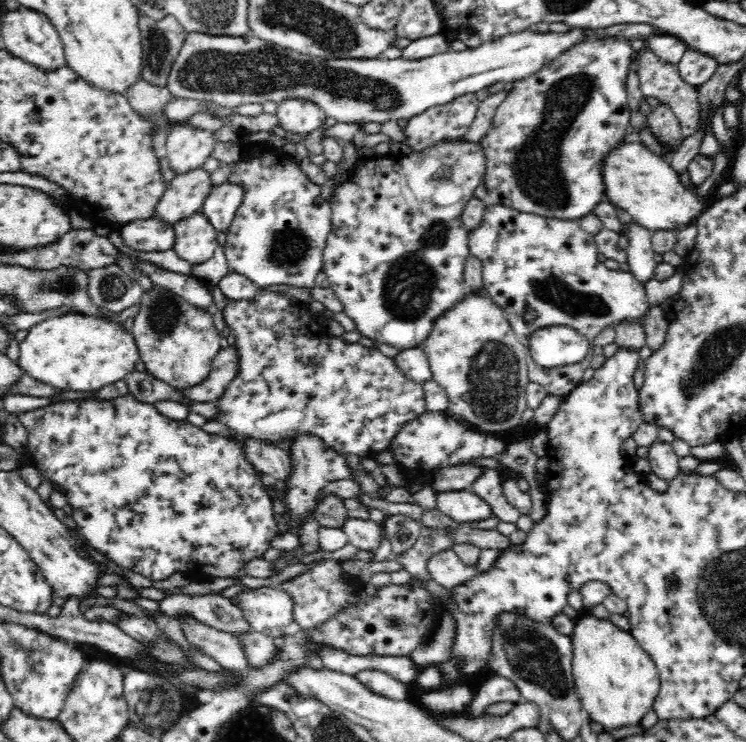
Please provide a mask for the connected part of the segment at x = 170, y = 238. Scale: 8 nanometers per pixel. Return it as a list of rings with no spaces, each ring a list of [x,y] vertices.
[[[152,217],[123,224],[119,237],[137,252],[162,252],[173,248],[175,232],[173,225]]]

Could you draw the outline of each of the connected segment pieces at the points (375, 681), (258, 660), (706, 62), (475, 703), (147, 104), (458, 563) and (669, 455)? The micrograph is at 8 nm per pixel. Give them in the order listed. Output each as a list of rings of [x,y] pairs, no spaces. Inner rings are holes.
[[[368,670],[358,672],[355,675],[367,689],[374,691],[382,696],[391,698],[392,700],[413,700],[408,692],[406,684],[395,679],[393,676],[382,671]]]
[[[246,631],[234,635],[248,659],[249,670],[262,669],[275,660],[274,656],[278,656],[278,639],[266,633]]]
[[[688,49],[677,65],[682,79],[696,87],[704,84],[716,72],[719,64],[712,56]]]
[[[495,674],[480,686],[469,706],[468,714],[470,717],[480,716],[490,704],[504,701],[518,704],[524,698],[514,682]]]
[[[143,78],[130,86],[124,96],[138,114],[152,116],[160,116],[162,109],[172,97],[166,87],[154,86]]]
[[[451,548],[433,554],[427,560],[427,571],[446,590],[467,582],[477,574],[476,565],[466,566]]]
[[[656,440],[648,448],[645,462],[648,464],[648,471],[656,473],[666,481],[671,481],[681,473],[678,461],[679,457],[673,452],[670,443]]]

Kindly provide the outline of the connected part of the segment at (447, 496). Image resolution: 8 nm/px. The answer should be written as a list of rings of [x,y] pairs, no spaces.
[[[444,491],[436,493],[437,508],[458,523],[471,524],[494,516],[492,507],[476,493],[470,491]]]

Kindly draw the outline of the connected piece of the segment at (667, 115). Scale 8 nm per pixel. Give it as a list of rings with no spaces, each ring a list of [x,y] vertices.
[[[660,103],[657,107],[647,110],[645,114],[647,127],[657,140],[667,146],[680,146],[684,140],[680,123],[667,104]]]

